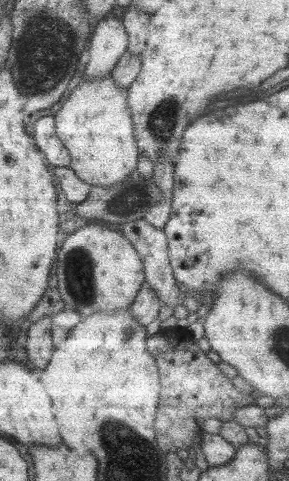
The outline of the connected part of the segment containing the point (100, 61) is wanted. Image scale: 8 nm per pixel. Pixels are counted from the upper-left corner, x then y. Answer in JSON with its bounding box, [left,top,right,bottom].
[82,17,127,80]

